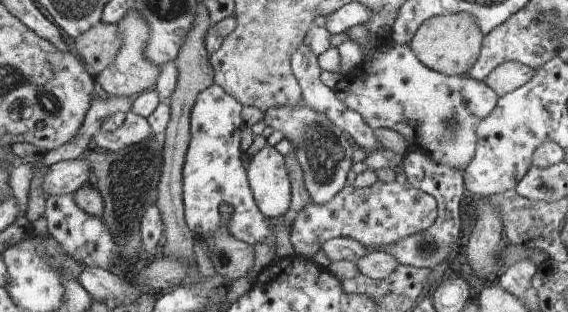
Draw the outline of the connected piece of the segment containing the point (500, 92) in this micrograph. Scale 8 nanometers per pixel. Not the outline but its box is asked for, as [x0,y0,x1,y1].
[484,61,535,97]

